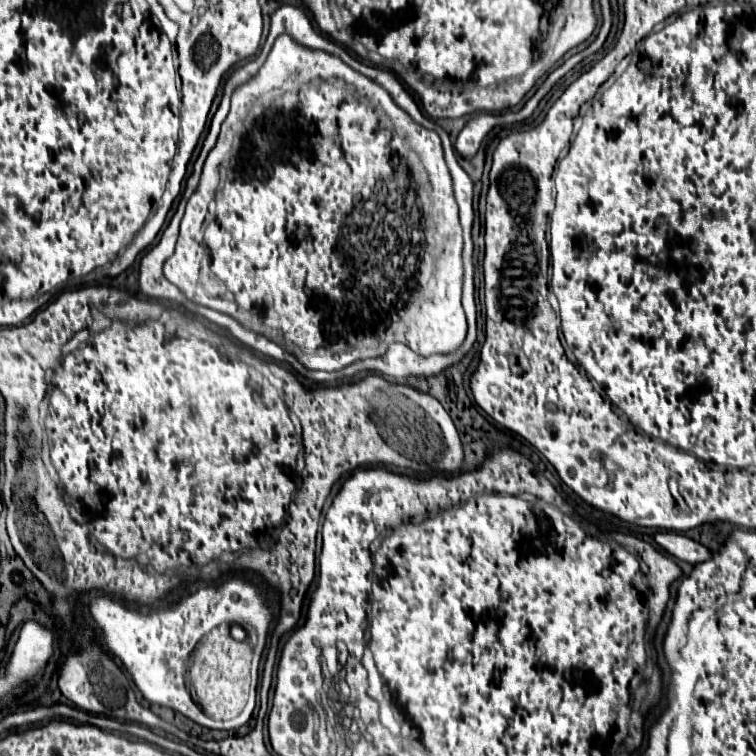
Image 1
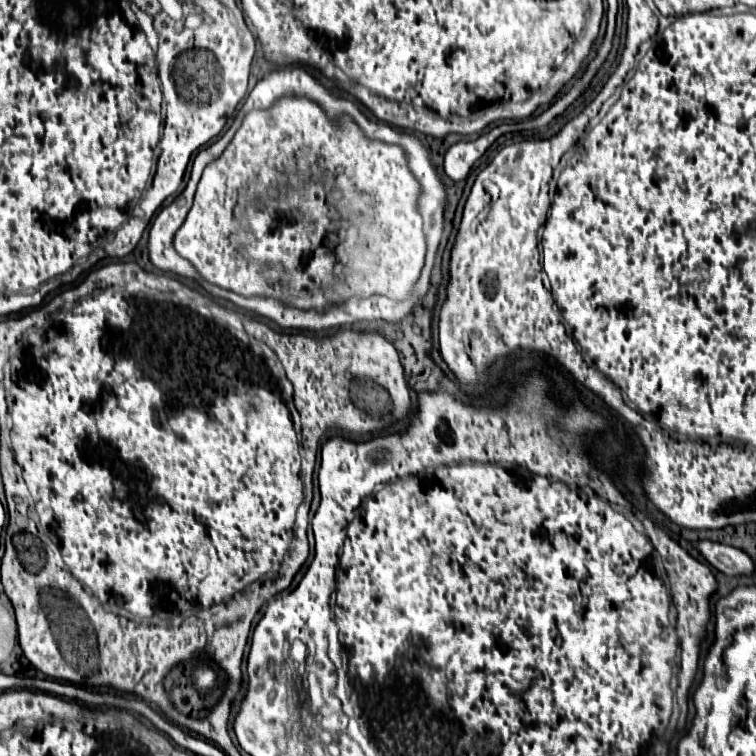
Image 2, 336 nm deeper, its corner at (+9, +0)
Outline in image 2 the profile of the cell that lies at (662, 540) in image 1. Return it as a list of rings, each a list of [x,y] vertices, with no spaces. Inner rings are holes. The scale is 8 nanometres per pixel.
[[[696,541],[694,547],[704,555],[704,559],[716,567],[718,571],[722,571],[724,575],[750,575],[754,571],[754,563],[752,559],[730,545],[722,545],[722,543],[714,543],[714,541]]]

